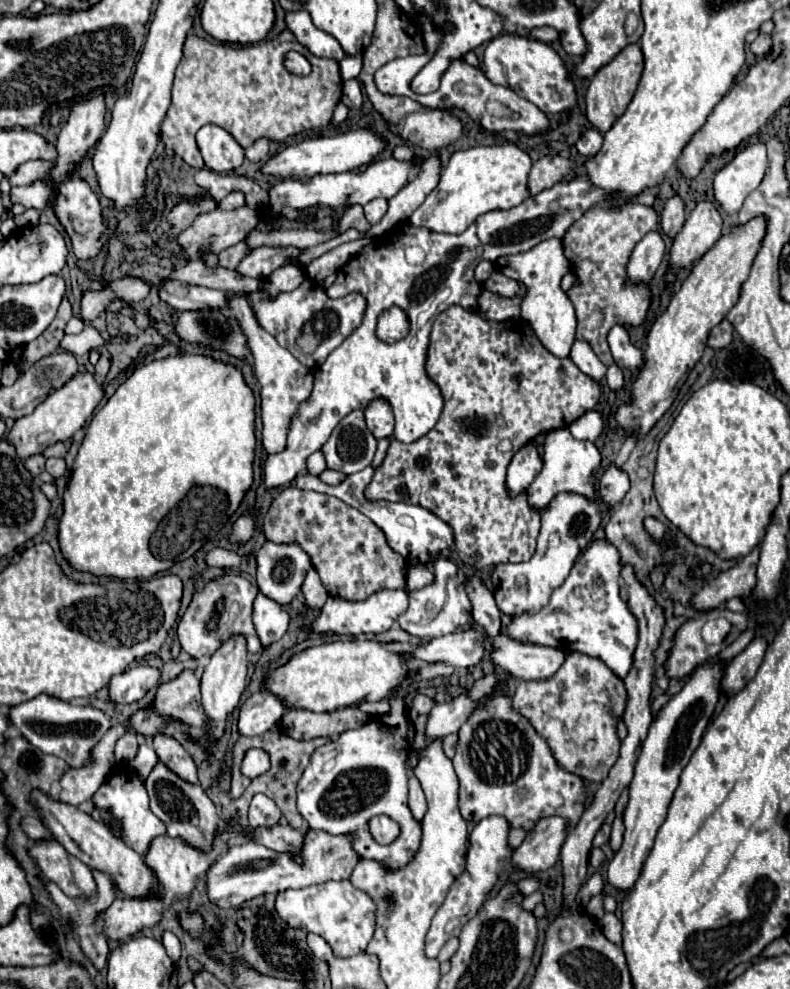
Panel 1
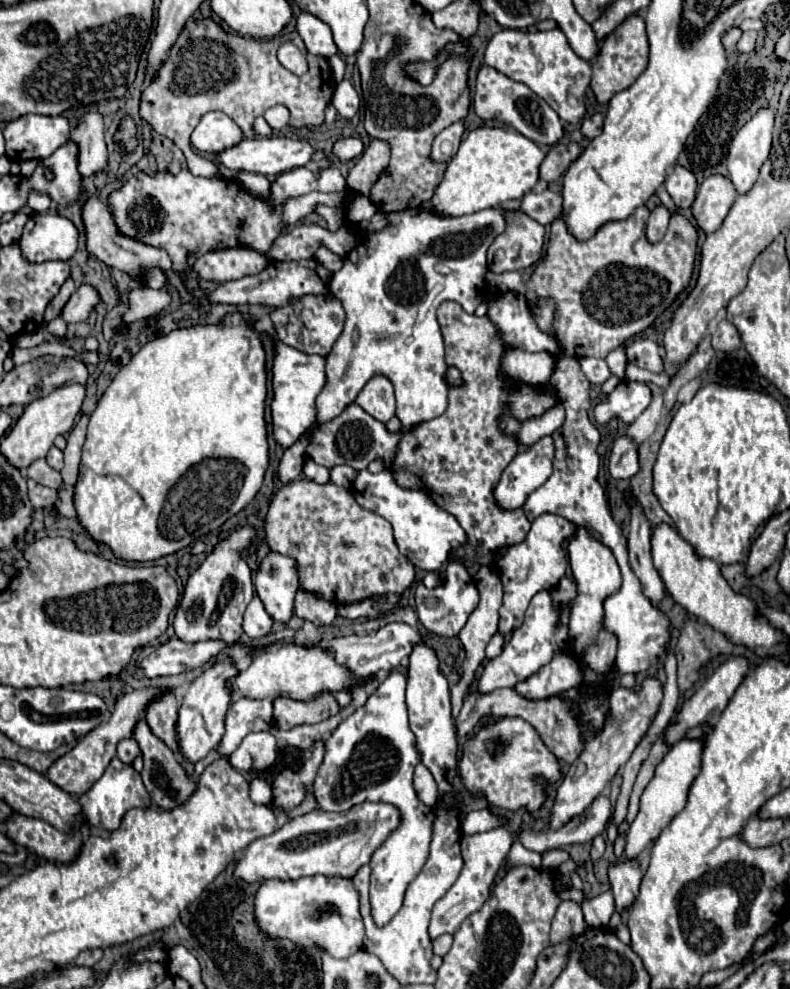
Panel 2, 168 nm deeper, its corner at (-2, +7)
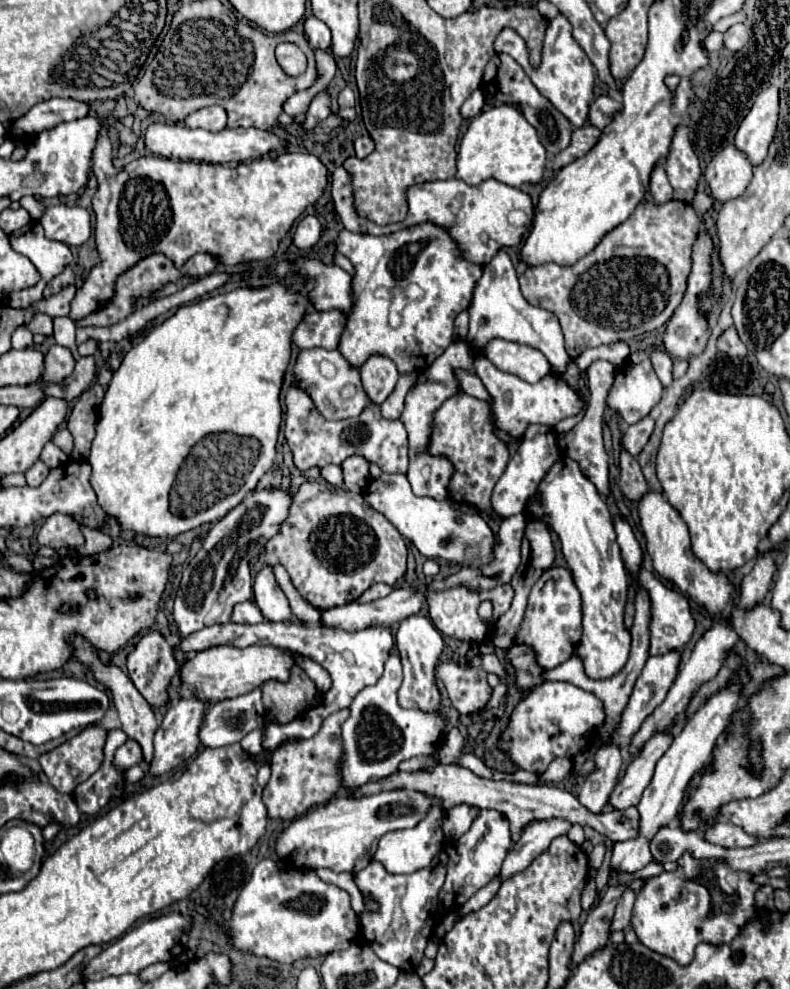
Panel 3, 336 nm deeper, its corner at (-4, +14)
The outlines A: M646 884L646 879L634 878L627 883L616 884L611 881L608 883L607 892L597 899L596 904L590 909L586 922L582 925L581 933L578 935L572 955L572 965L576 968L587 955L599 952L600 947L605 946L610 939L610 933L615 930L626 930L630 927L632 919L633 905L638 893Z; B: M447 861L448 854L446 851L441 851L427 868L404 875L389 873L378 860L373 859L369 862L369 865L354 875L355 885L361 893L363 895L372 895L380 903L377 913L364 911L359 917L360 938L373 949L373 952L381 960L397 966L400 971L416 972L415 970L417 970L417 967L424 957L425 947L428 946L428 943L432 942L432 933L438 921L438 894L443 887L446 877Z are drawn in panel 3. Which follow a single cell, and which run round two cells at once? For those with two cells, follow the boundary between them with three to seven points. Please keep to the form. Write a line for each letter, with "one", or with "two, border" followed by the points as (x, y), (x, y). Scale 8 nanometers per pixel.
A: two, border (635, 893), (627, 888), (618, 899), (610, 922), (610, 932)
B: one

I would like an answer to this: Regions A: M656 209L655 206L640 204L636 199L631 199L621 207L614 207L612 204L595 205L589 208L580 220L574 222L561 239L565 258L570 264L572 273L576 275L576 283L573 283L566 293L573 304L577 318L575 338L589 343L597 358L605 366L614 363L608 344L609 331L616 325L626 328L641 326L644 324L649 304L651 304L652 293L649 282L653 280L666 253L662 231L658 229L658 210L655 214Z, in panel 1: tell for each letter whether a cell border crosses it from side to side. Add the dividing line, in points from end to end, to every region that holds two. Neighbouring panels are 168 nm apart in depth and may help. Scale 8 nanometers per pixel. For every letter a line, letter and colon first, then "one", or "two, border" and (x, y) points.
A: two, border (658, 229), (649, 231), (634, 246), (626, 265), (627, 277), (632, 282), (648, 283)

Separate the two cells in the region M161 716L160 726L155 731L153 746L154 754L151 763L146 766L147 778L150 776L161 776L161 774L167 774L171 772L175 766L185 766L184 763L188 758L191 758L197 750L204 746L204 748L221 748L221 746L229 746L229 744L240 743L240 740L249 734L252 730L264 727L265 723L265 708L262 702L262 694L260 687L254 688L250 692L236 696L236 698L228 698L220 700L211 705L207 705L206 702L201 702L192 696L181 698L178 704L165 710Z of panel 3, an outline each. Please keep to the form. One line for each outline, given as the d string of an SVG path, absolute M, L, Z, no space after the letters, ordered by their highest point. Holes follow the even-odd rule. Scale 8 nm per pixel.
M260 687L250 692L220 700L208 705L205 717L202 718L201 729L198 731L198 738L204 748L221 748L229 744L240 743L240 740L252 730L264 727L265 708L262 702Z
M192 696L181 698L178 704L173 707L167 708L161 716L160 726L155 731L153 746L154 754L151 763L146 766L147 778L150 776L161 776L171 772L175 766L185 766L184 763L188 758L191 758L197 750L202 746L198 738L198 731L201 729L202 718L205 717L208 705L206 702L201 702Z

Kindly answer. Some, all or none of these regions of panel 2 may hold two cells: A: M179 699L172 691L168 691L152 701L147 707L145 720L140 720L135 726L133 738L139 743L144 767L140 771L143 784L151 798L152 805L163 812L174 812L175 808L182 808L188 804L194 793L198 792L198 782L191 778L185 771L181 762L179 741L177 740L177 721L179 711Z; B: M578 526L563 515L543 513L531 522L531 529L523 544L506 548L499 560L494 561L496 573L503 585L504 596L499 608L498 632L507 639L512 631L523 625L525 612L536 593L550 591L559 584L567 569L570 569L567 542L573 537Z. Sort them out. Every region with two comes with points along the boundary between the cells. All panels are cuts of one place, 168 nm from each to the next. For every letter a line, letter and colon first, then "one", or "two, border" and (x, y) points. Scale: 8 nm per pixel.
A: two, border (145, 720), (150, 730), (178, 755)
B: one

